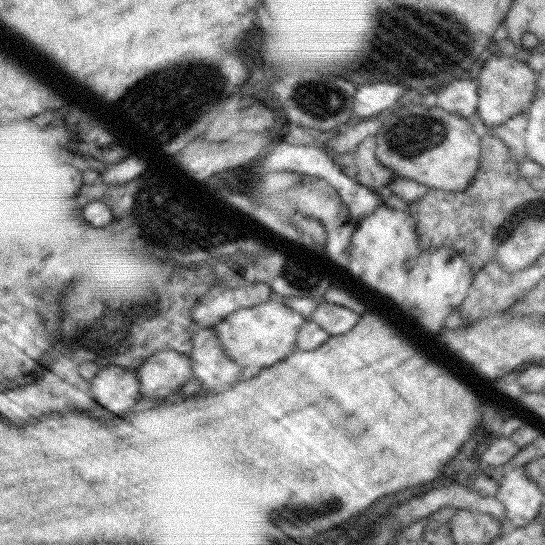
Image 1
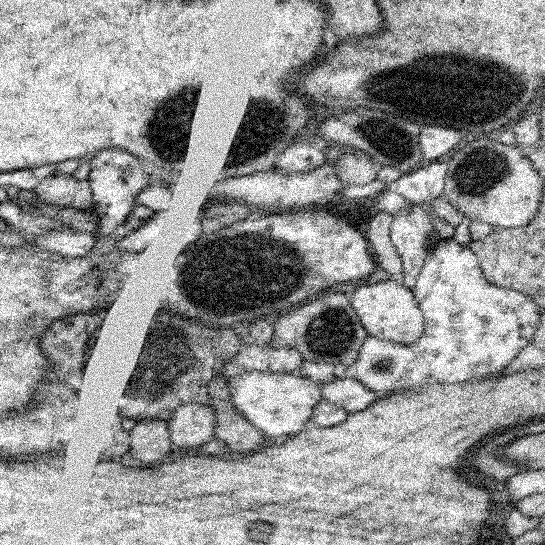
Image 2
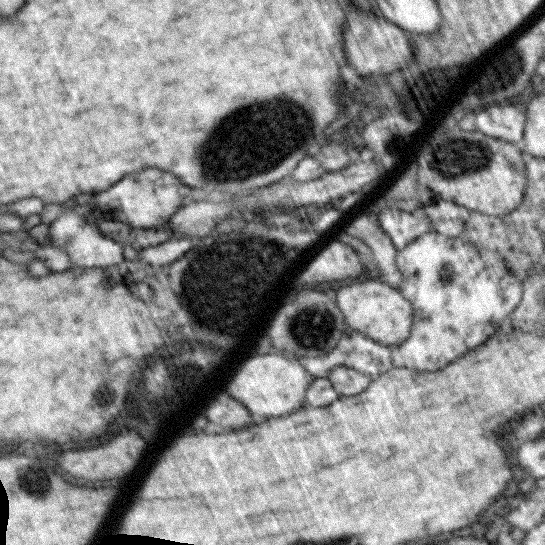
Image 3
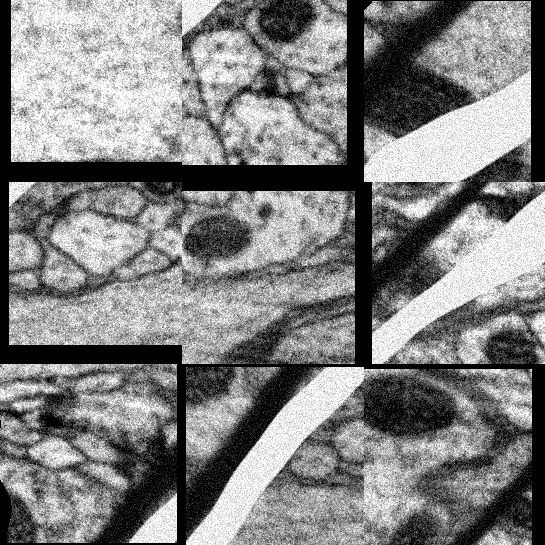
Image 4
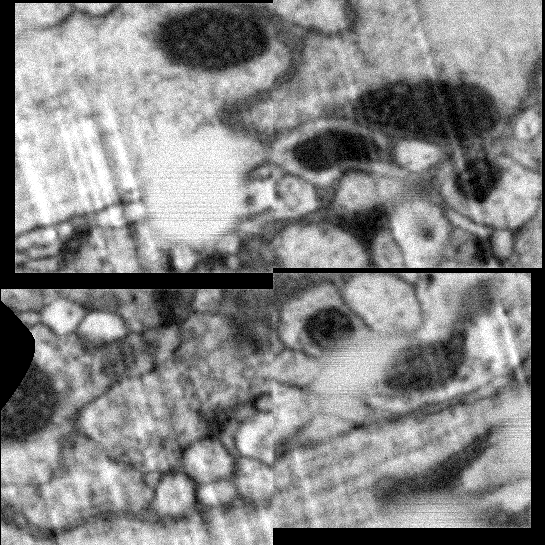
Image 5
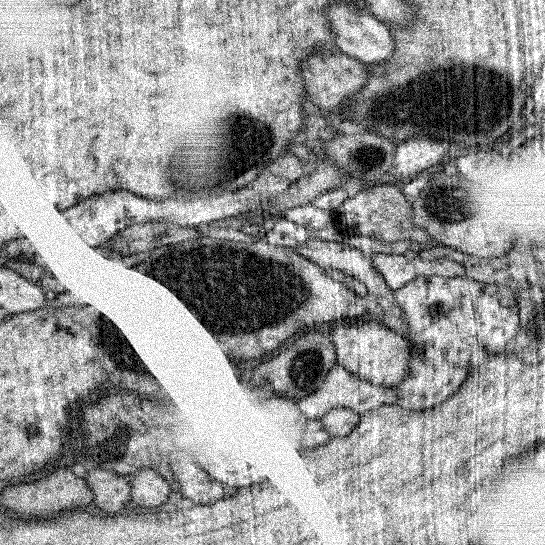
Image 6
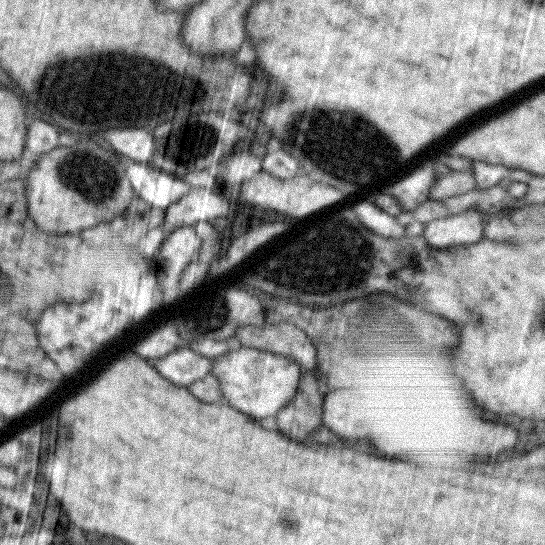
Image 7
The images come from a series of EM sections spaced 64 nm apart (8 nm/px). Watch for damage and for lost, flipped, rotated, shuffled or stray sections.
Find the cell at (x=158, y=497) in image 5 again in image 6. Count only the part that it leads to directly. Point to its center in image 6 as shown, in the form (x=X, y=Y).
(x=110, y=491)

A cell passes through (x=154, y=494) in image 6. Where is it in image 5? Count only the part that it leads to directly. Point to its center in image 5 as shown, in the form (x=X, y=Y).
(x=208, y=462)

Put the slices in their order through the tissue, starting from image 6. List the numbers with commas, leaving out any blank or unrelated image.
6, 3, 1, 7, 2, 4, 5

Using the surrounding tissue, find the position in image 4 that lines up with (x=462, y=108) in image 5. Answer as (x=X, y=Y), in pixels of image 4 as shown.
(x=421, y=104)

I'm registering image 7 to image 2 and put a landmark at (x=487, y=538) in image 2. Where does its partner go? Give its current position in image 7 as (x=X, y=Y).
(x=60, y=516)

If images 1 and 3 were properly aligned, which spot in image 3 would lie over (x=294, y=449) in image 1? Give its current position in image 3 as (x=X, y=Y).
(x=305, y=494)

